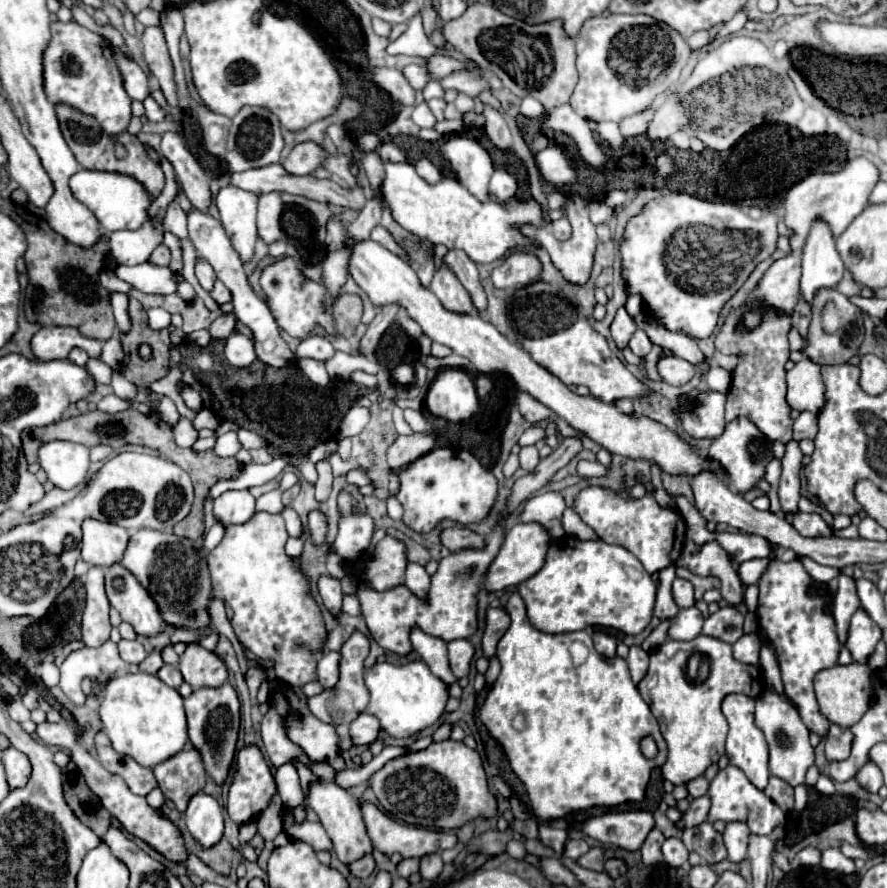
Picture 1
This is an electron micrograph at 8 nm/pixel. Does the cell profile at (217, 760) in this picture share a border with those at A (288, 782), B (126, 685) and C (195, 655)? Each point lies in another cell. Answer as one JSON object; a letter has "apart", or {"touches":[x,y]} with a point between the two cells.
{"A":"apart","B":{"touches":[186,721]},"C":{"touches":[210,686]}}

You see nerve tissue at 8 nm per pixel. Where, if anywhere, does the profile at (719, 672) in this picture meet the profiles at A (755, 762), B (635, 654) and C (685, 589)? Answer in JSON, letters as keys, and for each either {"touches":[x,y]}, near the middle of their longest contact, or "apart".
{"A":{"touches":[725,717]},"B":{"touches":[646,671]},"C":"apart"}

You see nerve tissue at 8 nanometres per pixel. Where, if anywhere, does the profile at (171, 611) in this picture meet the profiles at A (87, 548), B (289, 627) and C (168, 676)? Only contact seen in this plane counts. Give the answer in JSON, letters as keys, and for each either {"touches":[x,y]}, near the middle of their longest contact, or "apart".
{"A":{"touches":[126,546]},"B":{"touches":[209,575]},"C":"apart"}

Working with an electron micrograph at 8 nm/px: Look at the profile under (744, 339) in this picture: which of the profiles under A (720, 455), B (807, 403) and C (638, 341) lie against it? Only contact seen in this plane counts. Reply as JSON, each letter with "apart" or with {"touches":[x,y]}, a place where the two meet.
{"A":{"touches":[752,424]},"B":{"touches":[786,391]},"C":"apart"}

